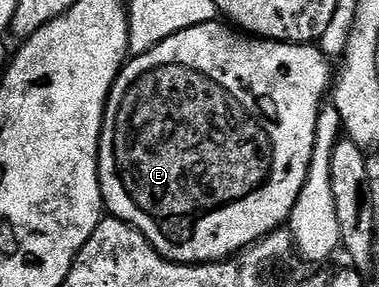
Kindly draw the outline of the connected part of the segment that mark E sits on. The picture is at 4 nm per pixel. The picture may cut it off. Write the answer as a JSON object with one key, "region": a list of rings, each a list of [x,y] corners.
{"region":[[[222,21],[201,23],[195,27],[189,27],[180,33],[176,33],[172,37],[168,37],[164,41],[160,41],[160,45],[156,45],[148,53],[133,56],[123,66],[122,72],[118,74],[118,79],[115,81],[114,87],[111,89],[110,96],[106,102],[106,115],[102,118],[102,136],[98,142],[98,180],[102,186],[102,201],[105,210],[113,218],[132,225],[163,257],[171,259],[173,263],[192,263],[195,265],[220,263],[237,255],[239,251],[246,250],[247,247],[253,247],[258,240],[263,239],[265,235],[271,235],[272,232],[279,230],[289,220],[292,209],[304,189],[304,181],[308,177],[308,169],[310,168],[312,153],[314,152],[314,142],[316,141],[316,121],[323,114],[322,98],[325,95],[327,98],[328,92],[332,87],[332,67],[330,71],[330,65],[332,65],[331,60],[323,55],[317,46],[307,45],[305,43],[275,43],[273,39],[251,37]]]}

